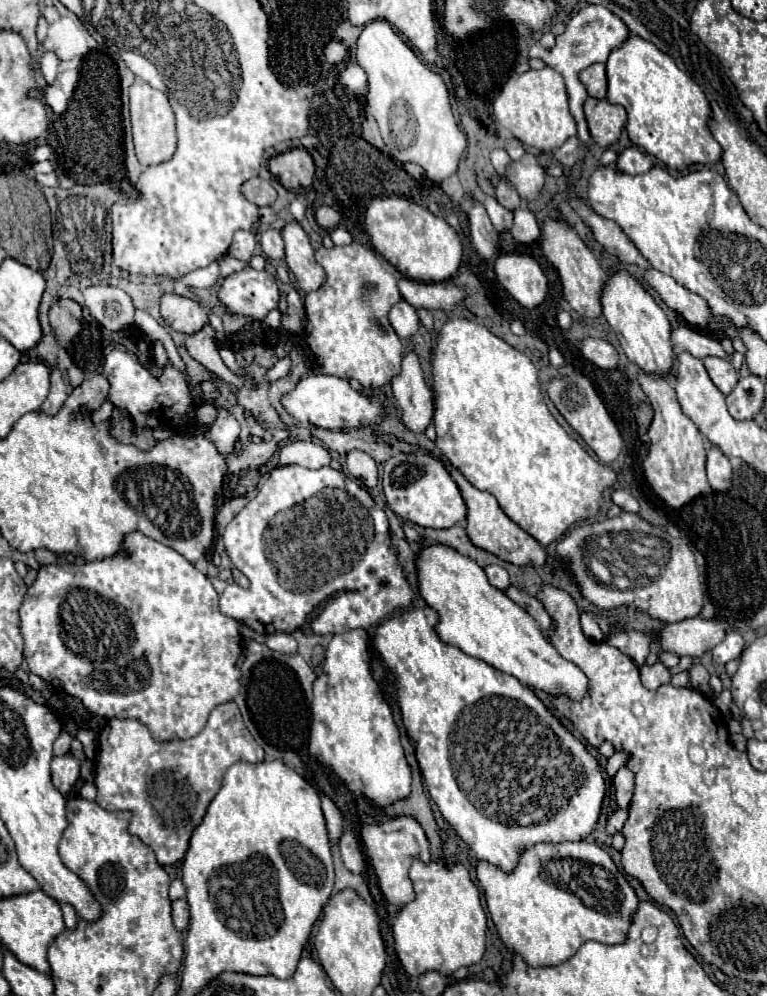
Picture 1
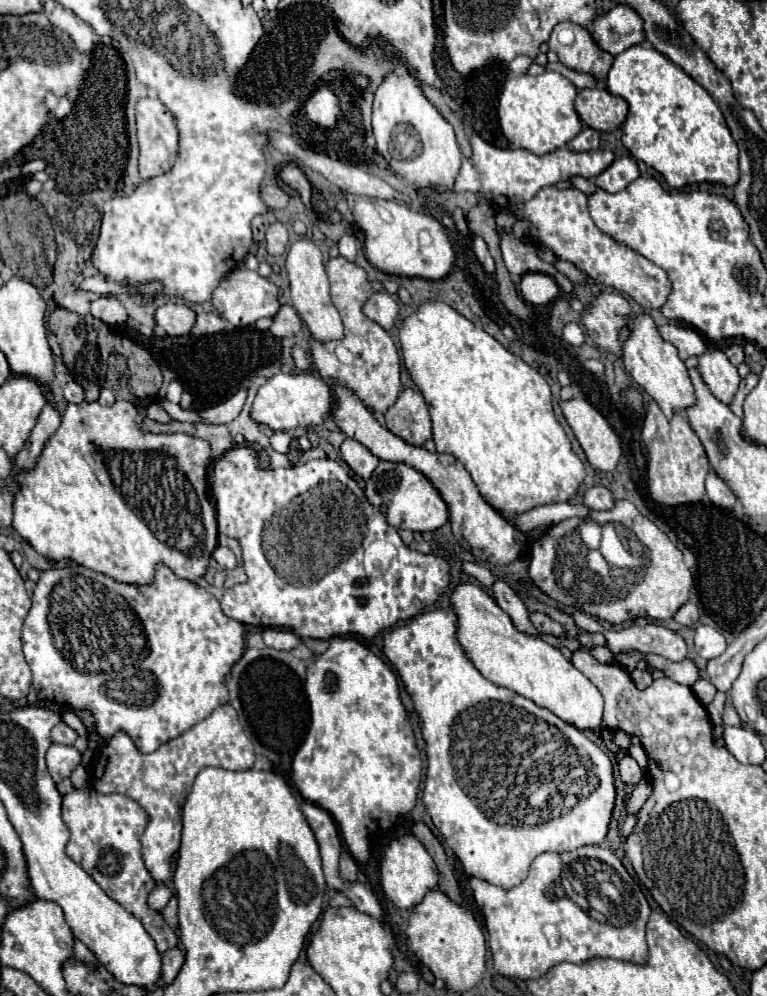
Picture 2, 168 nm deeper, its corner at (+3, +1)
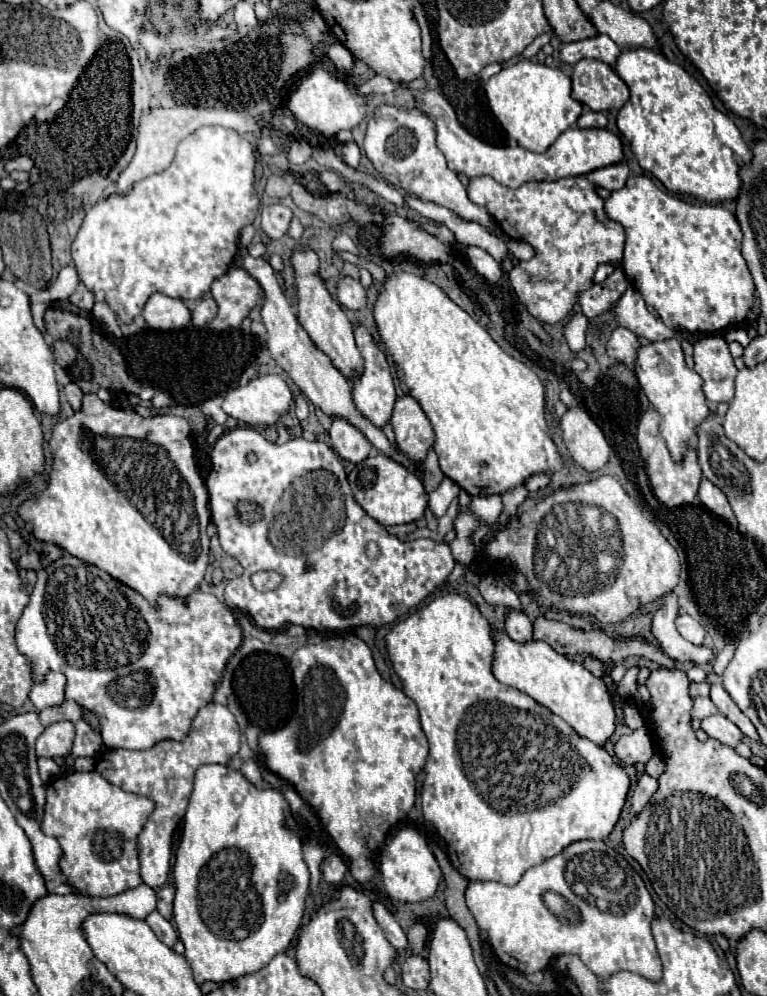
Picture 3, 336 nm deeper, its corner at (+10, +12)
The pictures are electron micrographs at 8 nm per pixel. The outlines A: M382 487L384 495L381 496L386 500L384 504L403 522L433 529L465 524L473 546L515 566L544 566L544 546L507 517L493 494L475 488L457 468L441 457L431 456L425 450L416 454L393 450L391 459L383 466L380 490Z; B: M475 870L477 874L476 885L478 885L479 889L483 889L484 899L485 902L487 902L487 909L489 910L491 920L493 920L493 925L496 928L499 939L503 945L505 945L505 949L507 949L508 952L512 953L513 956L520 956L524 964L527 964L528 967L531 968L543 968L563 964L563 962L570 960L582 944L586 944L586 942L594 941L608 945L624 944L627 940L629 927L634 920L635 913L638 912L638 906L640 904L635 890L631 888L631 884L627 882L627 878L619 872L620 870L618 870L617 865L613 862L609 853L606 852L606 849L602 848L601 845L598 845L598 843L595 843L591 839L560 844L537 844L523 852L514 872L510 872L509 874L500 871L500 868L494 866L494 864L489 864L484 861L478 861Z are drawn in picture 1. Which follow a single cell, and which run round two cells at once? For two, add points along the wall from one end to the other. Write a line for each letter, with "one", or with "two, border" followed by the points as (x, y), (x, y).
A: two, border (443, 459), (441, 462), (456, 484), (466, 505), (465, 523)
B: one

